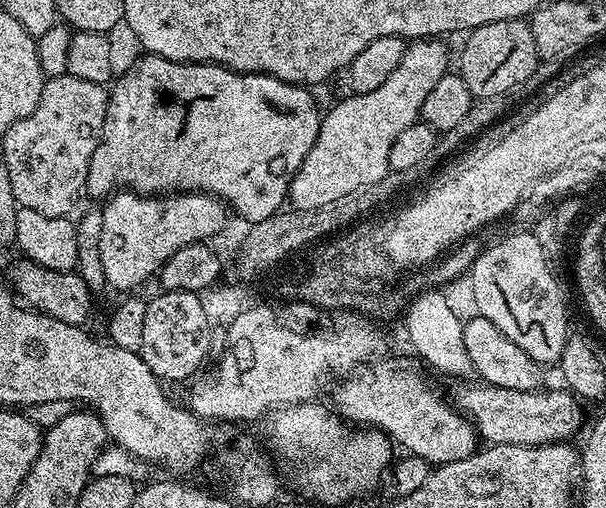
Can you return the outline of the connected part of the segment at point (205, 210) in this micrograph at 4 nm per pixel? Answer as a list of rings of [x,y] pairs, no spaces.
[[[116,192],[102,206],[102,265],[105,269],[105,280],[109,287],[116,290],[132,292],[148,277],[155,275],[164,262],[182,248],[194,242],[207,243],[228,222],[230,210],[219,198],[201,192],[169,192],[159,196],[145,196],[131,192]]]

